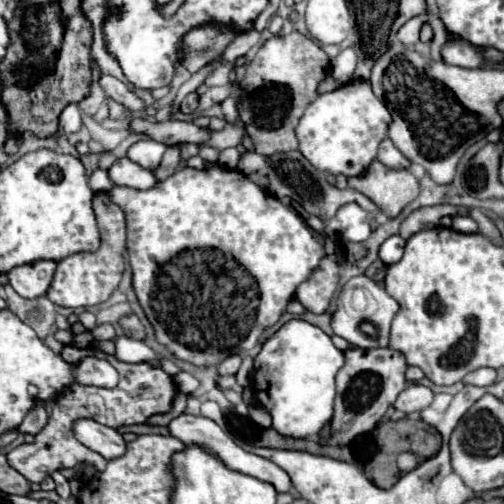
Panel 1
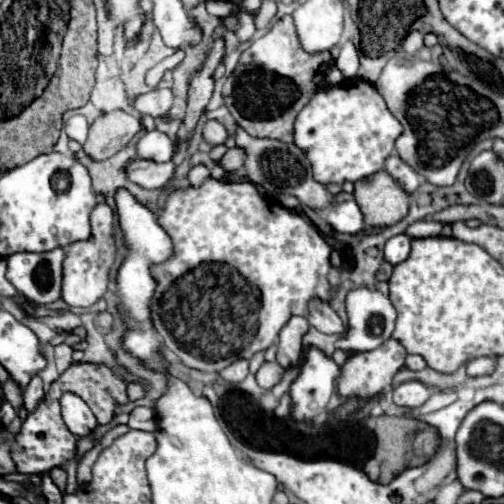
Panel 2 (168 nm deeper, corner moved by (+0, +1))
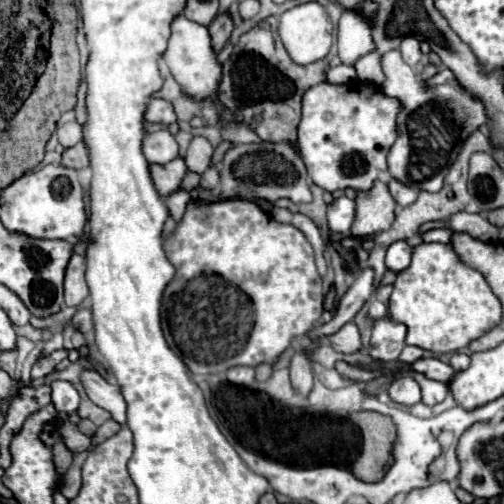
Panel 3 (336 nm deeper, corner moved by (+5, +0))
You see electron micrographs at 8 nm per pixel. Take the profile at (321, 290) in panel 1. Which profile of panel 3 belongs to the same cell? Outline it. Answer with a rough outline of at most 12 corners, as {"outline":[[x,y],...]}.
{"outline":[[354,323],[324,339],[336,351],[356,353],[362,349],[360,331]]}

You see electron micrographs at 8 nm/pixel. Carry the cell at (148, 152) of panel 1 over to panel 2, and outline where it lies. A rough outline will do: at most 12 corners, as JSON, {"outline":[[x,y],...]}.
{"outline":[[157,130],[135,146],[139,158],[169,162],[173,140]]}

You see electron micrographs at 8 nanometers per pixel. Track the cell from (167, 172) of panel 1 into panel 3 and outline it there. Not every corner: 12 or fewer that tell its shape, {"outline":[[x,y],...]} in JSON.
{"outline":[[222,13],[208,27],[214,49],[220,51],[228,41],[234,23]]}

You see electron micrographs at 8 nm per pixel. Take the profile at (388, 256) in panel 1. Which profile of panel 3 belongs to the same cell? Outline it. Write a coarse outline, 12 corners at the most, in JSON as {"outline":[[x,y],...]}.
{"outline":[[406,241],[388,247],[386,265],[398,273],[410,265],[412,249]]}

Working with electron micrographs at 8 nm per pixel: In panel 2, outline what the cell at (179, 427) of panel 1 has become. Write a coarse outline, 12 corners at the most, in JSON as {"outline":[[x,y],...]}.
{"outline":[[135,408],[129,428],[157,432],[159,416],[153,408]]}

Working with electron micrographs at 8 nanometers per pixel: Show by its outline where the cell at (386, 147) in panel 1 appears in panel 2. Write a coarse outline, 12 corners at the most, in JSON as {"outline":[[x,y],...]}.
{"outline":[[397,154],[385,160],[385,170],[407,190],[421,184],[421,176]]}

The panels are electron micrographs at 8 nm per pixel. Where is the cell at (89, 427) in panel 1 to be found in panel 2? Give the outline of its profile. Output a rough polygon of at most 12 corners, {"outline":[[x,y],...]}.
{"outline":[[63,394],[65,426],[79,438],[99,426],[89,406],[75,394]]}

